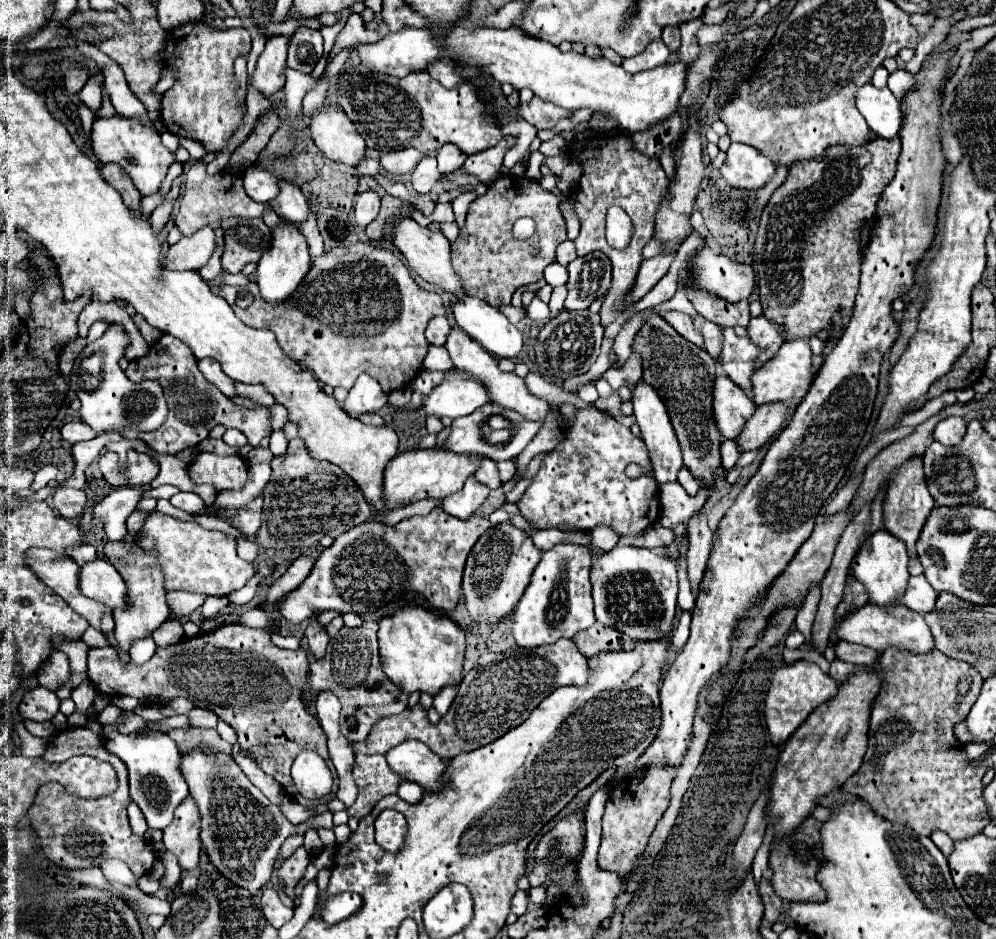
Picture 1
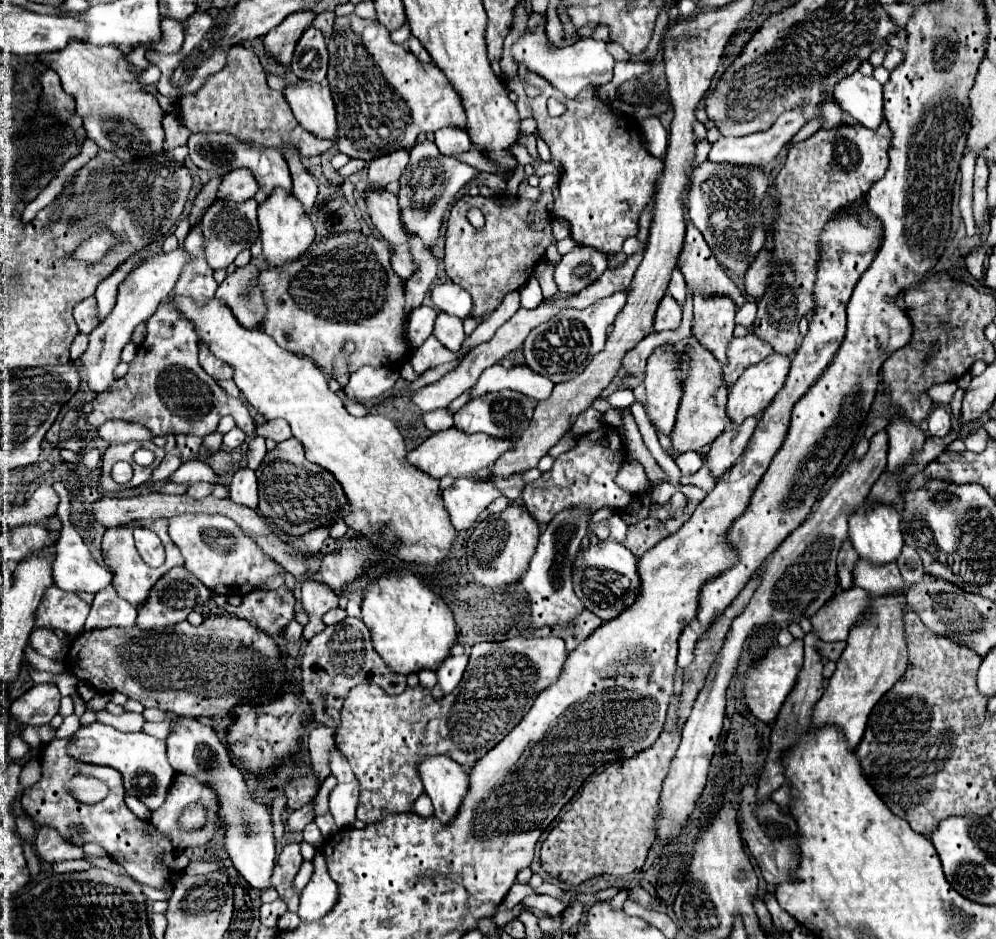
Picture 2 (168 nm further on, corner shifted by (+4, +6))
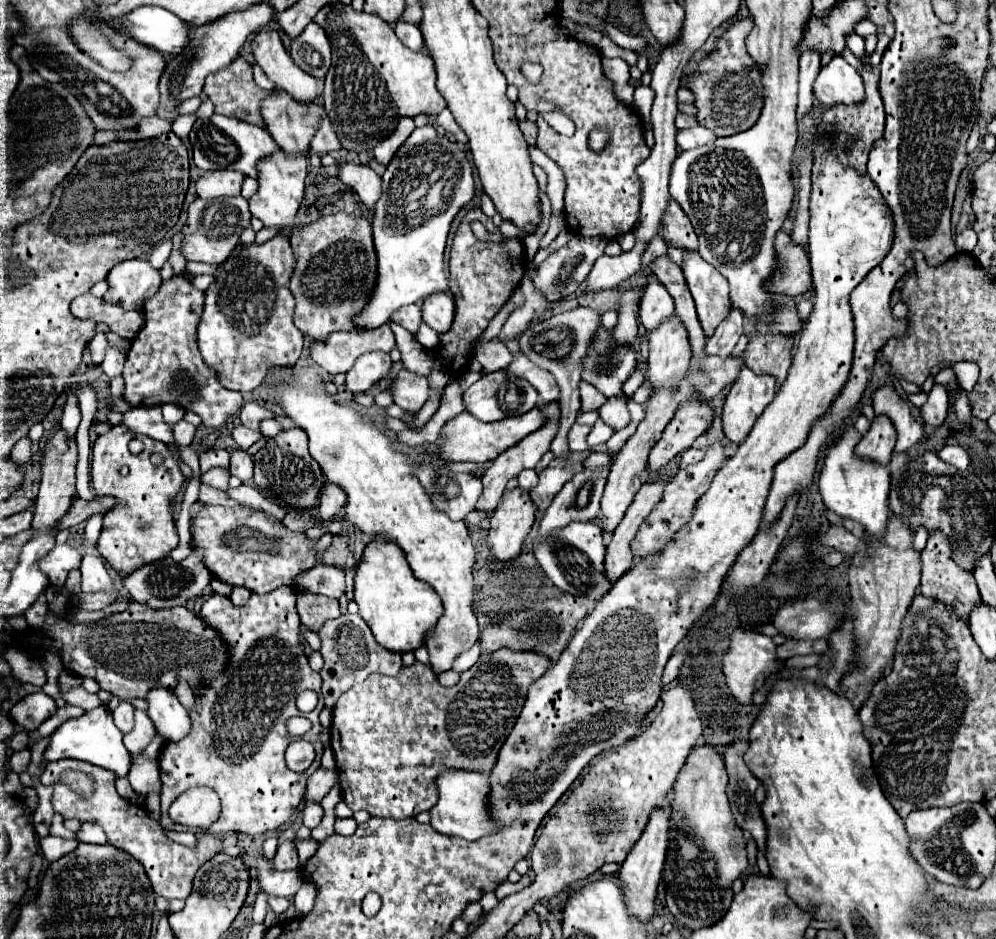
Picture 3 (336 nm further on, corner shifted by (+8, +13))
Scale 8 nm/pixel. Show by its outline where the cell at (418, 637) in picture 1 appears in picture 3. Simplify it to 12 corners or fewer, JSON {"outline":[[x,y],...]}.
{"outline":[[373,539],[355,603],[377,643],[423,647],[443,615],[401,547]]}

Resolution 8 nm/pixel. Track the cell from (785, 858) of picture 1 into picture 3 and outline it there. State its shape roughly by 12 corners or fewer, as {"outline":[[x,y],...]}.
{"outline":[[749,741],[725,751],[735,823],[767,849],[767,825],[755,801],[759,779],[743,761]]}

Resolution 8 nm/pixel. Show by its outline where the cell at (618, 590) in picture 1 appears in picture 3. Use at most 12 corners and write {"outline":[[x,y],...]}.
{"outline":[[597,523],[553,531],[535,557],[563,591],[597,603],[605,539]]}

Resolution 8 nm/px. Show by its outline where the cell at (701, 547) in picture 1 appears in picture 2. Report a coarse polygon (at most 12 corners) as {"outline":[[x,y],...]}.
{"outline":[[701,452],[677,456],[681,474],[695,474],[703,466]]}

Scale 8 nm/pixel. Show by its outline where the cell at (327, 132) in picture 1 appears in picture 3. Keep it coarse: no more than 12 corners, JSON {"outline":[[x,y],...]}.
{"outline":[[261,29],[251,49],[277,89],[295,101],[321,99],[317,79],[291,61],[275,29]]}

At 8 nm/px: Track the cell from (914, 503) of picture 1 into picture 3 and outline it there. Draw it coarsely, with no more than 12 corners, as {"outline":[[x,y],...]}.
{"outline":[[891,387],[873,395],[875,415],[887,415],[897,431],[897,449],[923,439],[907,403]]}

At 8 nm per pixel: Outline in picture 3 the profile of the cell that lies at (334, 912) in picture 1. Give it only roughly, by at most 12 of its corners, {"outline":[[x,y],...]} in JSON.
{"outline":[[305,881],[295,893],[295,909],[305,917],[315,903],[317,887]]}

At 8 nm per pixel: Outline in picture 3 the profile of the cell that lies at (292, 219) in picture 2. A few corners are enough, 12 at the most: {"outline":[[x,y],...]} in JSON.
{"outline":[[283,151],[259,163],[249,211],[289,237],[307,161]]}

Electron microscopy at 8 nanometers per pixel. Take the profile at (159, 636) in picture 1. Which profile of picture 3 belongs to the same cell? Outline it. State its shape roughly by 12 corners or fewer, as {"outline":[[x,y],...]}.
{"outline":[[199,551],[123,579],[151,609],[187,605],[209,587]]}

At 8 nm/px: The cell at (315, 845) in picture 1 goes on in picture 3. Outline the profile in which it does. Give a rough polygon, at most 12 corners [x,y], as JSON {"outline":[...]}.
{"outline":[[307,803],[303,809],[303,825],[317,827],[323,809],[319,803]]}

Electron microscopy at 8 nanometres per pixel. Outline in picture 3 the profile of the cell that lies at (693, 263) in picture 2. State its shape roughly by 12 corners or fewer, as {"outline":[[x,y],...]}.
{"outline":[[673,199],[659,235],[671,247],[699,251],[697,235]]}

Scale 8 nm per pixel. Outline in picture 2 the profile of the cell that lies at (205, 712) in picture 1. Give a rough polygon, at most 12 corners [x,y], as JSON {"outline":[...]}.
{"outline":[[167,720],[145,722],[143,732],[165,740]]}

